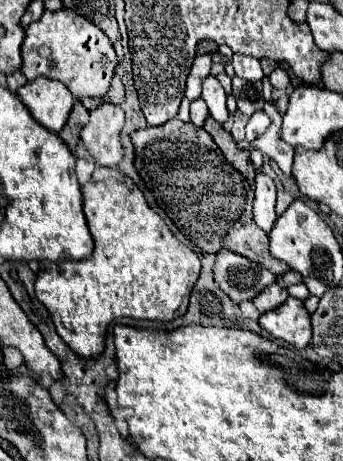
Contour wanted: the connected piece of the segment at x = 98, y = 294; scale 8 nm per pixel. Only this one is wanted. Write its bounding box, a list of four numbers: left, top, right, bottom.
[35,166,201,358]

